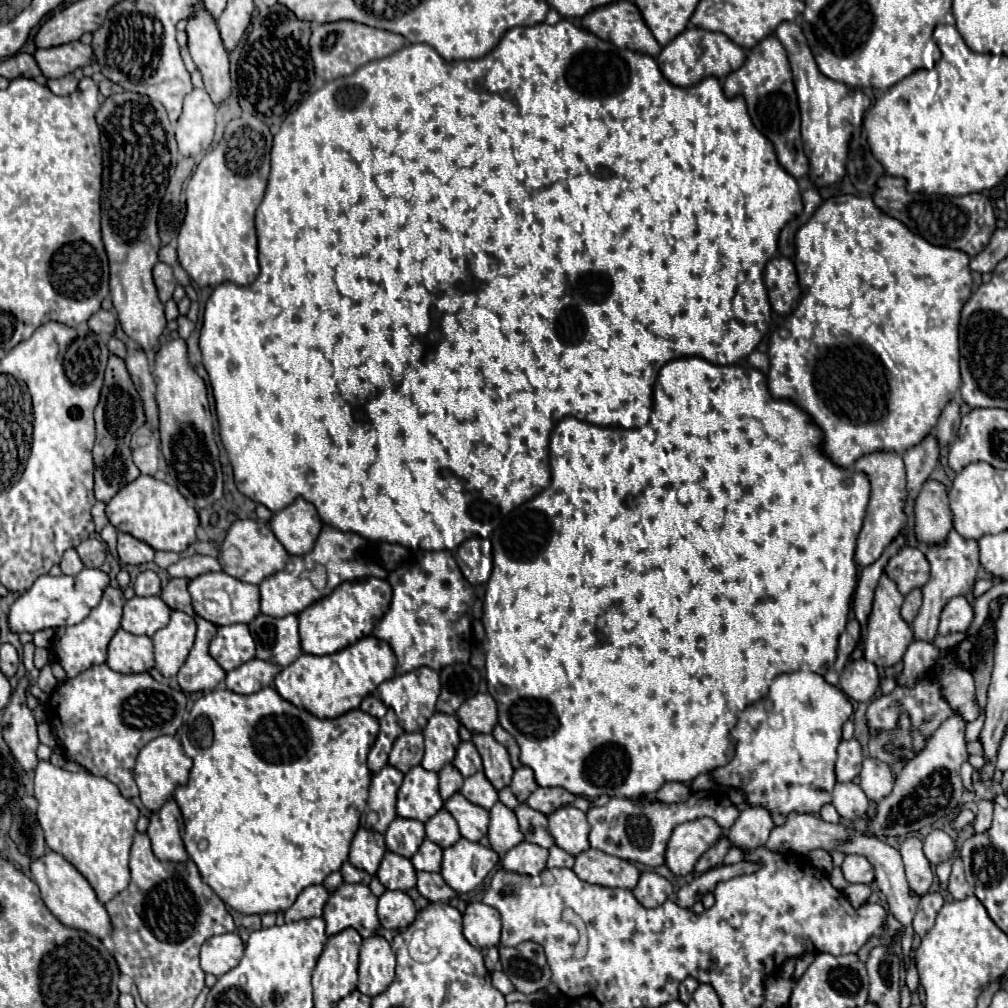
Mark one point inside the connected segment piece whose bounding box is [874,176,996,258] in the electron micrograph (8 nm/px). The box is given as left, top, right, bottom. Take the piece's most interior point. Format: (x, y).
(966, 223)

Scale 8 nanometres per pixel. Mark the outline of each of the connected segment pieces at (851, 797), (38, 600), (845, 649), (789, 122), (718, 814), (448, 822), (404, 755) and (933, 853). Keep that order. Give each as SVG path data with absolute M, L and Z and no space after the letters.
M854 782L836 784L834 794L832 794L832 804L844 820L862 818L868 810L868 798L862 792L862 788Z
M84 568L76 576L40 576L32 588L28 588L22 596L16 598L16 602L10 606L8 612L8 626L14 634L30 632L36 634L44 628L60 628L60 626L74 626L80 620L84 620L90 610L96 608L96 604L102 598L104 588L108 586L108 574L96 568Z
M850 620L846 630L842 632L840 636L840 642L838 642L838 658L836 658L836 664L834 664L834 670L840 674L844 670L844 664L848 660L848 656L852 654L856 642L858 642L858 632L860 632L860 626L856 620Z
M768 36L760 40L760 44L756 44L748 52L746 62L738 70L726 76L722 88L728 98L736 94L744 96L754 126L774 144L776 156L784 166L784 170L794 178L808 178L808 158L804 154L802 138L800 138L800 112L798 112L796 90L792 84L788 56L780 40L776 36Z
M708 790L692 792L692 796L686 802L678 802L678 804L614 796L608 800L608 804L588 810L588 822L592 826L588 840L590 840L592 848L598 848L606 854L612 854L612 856L618 856L618 858L624 858L630 862L640 862L646 866L660 866L660 864L664 864L664 848L666 848L666 842L668 842L672 830L682 822L696 820L702 816L716 820L716 824L720 824L724 830L728 830L738 816L738 808L730 802L728 796L708 792Z
M442 808L436 816L432 816L426 822L426 838L432 840L434 844L440 844L440 848L450 848L462 836L458 832L458 824L452 818L452 814Z
M404 732L396 738L396 744L390 752L390 764L400 772L408 772L412 766L418 766L424 756L424 736L422 732Z
M942 830L930 832L926 836L926 840L924 840L924 856L930 860L932 866L938 866L944 860L950 860L954 850L956 850L954 840L946 832L942 832Z

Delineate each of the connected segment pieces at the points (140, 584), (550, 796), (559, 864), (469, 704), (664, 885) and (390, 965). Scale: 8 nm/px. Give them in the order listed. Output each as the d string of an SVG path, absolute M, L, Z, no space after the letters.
M146 570L146 572L140 572L134 580L134 590L138 596L158 596L162 592L160 588L160 578L156 572L152 570Z
M538 788L536 792L532 792L532 796L528 798L528 806L542 812L542 814L552 814L556 808L560 808L566 802L572 802L576 796L570 794L564 788Z
M558 846L550 848L550 858L548 858L548 868L572 868L574 866L574 858L568 856L568 852L564 852Z
M476 694L468 698L456 712L458 720L472 734L490 734L496 726L496 702L490 694Z
M644 872L632 892L644 908L656 908L672 896L672 884L656 872Z
M370 936L360 948L360 984L358 990L370 998L382 994L394 980L396 954L382 936Z

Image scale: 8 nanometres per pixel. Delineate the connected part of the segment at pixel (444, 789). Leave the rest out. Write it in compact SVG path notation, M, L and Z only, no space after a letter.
M446 764L438 774L440 774L440 796L442 800L448 800L452 794L456 794L462 788L464 778L452 764Z

